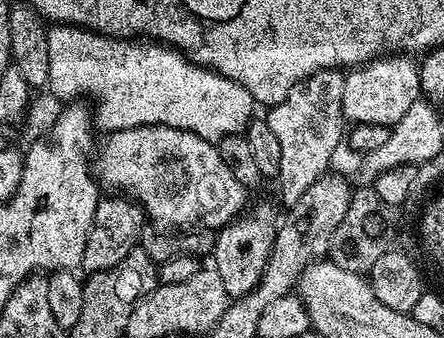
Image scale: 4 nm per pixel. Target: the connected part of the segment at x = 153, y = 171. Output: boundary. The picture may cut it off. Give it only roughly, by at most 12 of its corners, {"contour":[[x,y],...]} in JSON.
{"contour":[[111,130],[92,162],[162,228],[217,232],[247,187],[217,145]]}

